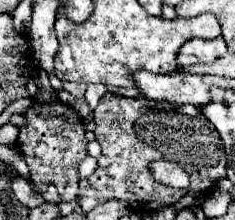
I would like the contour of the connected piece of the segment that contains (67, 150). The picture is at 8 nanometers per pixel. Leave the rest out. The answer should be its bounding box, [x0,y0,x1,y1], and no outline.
[18,101,88,201]

